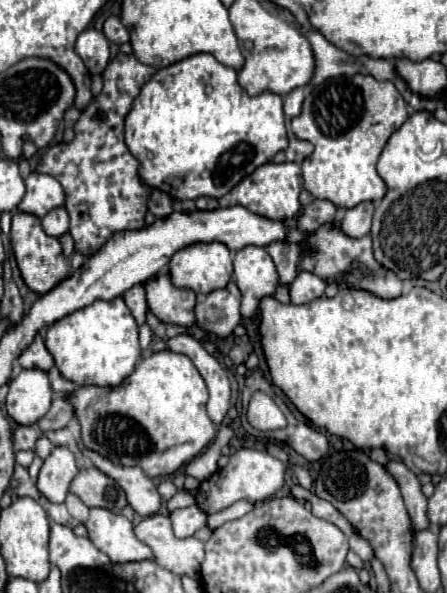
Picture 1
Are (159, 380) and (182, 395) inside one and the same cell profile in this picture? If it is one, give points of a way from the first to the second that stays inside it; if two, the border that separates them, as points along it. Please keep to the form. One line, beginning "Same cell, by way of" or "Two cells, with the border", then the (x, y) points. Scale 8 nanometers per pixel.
Same cell, by way of (171, 383)

